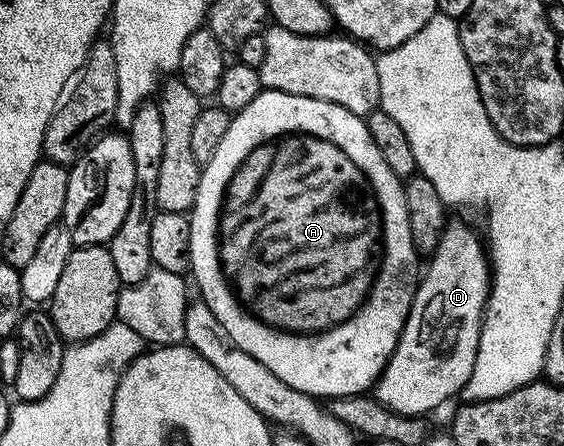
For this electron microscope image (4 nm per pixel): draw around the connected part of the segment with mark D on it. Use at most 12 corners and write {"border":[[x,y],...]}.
{"border":[[447,223],[372,392],[425,417],[476,366],[492,269]]}

